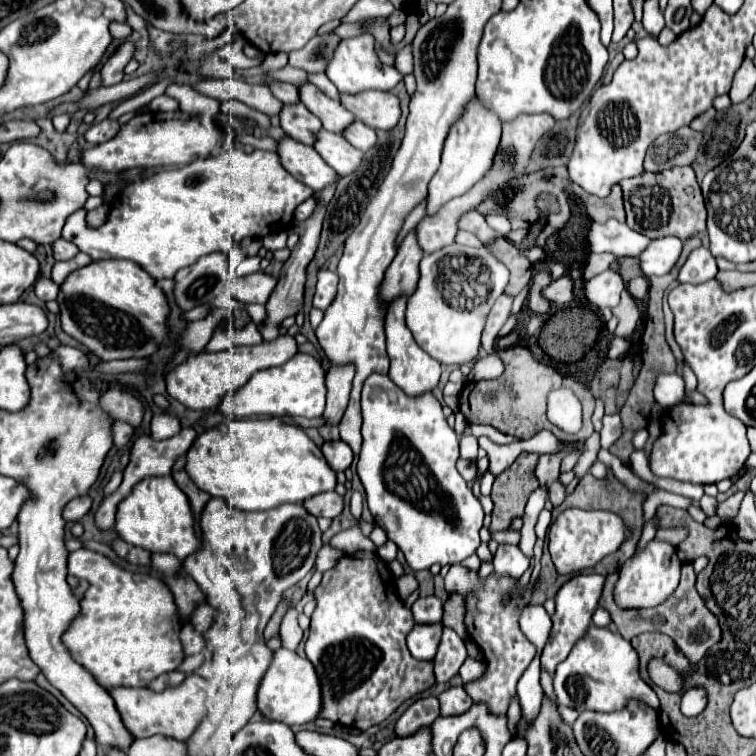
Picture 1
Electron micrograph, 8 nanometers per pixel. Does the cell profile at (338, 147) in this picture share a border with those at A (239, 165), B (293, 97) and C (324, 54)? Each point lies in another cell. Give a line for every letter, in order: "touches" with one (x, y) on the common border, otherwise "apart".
A: apart
B: apart
C: apart

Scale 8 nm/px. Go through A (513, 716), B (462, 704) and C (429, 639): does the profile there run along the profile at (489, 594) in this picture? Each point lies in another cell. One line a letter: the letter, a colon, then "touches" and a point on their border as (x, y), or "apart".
A: touches (509, 704)
B: touches (467, 694)
C: apart

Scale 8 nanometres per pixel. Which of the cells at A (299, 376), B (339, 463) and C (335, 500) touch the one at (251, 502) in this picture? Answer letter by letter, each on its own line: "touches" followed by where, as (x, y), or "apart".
A: touches (254, 417)
B: touches (327, 461)
C: touches (317, 494)

